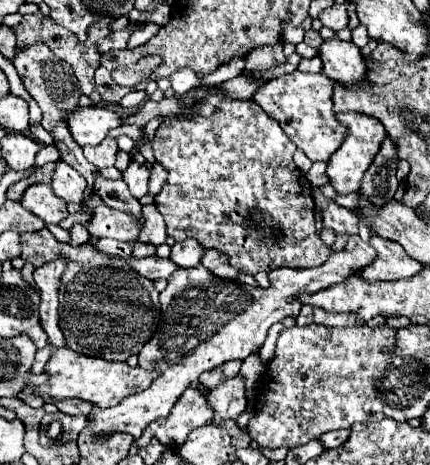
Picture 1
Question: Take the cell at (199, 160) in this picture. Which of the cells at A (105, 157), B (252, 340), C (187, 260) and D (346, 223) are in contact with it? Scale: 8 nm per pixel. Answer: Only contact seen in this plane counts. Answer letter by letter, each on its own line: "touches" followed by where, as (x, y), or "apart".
A: apart
B: touches (302, 267)
C: touches (195, 240)
D: touches (313, 198)

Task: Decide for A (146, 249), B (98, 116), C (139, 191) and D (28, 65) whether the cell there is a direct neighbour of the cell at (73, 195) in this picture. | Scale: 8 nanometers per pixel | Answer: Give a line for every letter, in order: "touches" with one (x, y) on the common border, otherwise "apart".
A: apart
B: apart
C: apart
D: touches (76, 170)

